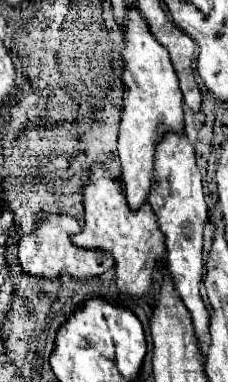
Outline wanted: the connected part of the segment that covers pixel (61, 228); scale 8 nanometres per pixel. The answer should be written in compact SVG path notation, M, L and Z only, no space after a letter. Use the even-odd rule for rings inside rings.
M48 215L38 221L30 235L20 237L18 241L18 259L24 271L40 277L60 277L64 273L72 277L96 277L106 273L114 265L114 257L106 257L106 253L78 249L70 237L80 233L80 223L70 215Z

